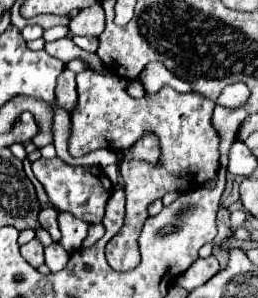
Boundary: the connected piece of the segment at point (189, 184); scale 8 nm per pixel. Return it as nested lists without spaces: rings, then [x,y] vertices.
[[[93,70],[77,74],[77,96],[77,104],[71,110],[71,156],[89,154],[95,148],[121,152],[143,138],[145,132],[155,132],[161,142],[159,166],[149,166],[145,162],[121,164],[121,176],[125,180],[125,222],[123,230],[107,244],[105,256],[115,270],[133,270],[141,260],[137,234],[147,218],[147,206],[171,190],[193,190],[217,174],[219,134],[211,124],[213,102],[201,94],[181,94],[173,88],[163,88],[157,94],[135,100],[127,94],[125,80],[115,74],[97,74]]]

